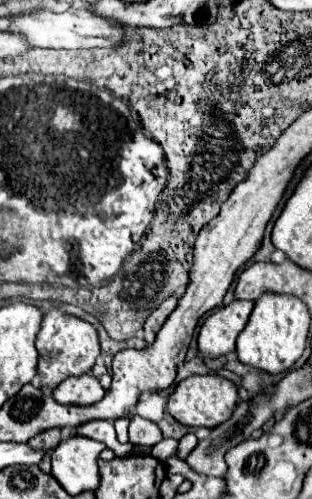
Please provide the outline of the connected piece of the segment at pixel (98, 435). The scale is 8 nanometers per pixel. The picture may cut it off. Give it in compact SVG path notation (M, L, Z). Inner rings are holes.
M89 420L85 426L79 426L75 432L81 432L83 436L91 436L93 440L103 442L117 456L123 456L123 454L131 452L131 448L121 448L123 444L119 444L115 428L113 428L113 424L109 420Z

